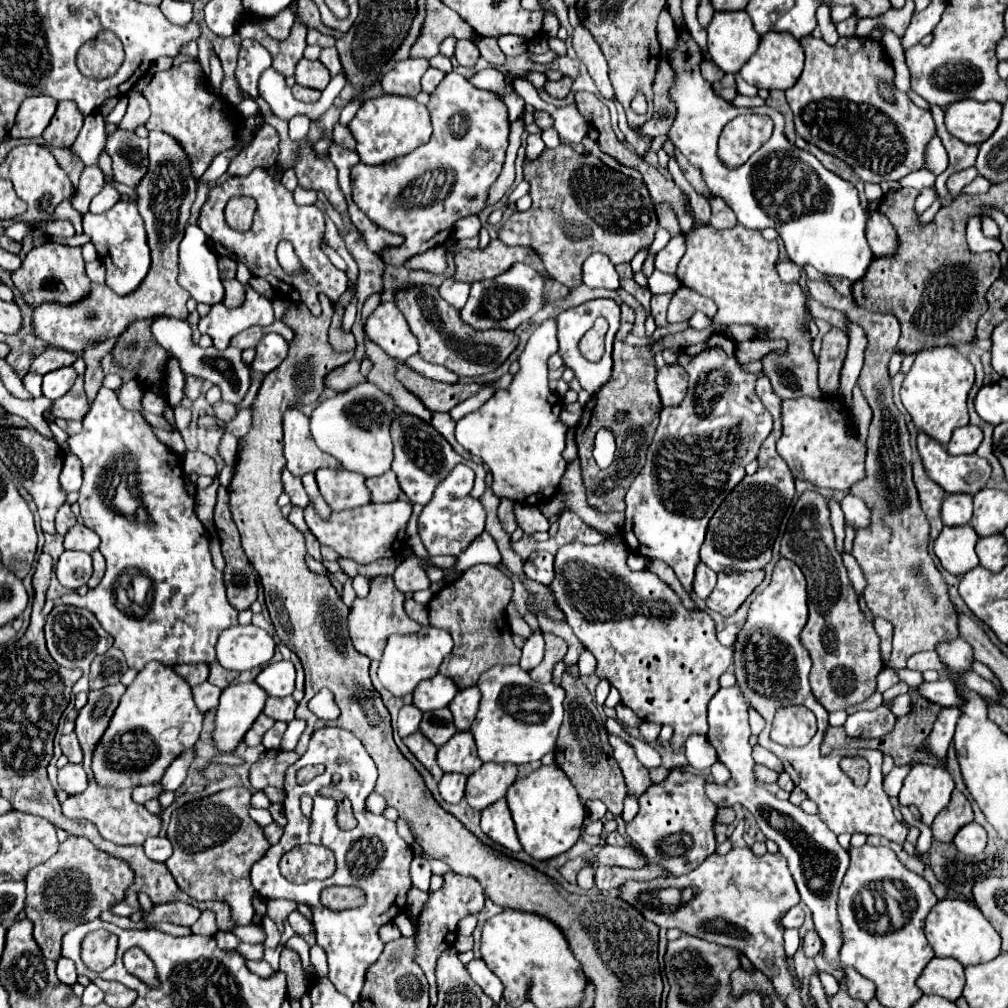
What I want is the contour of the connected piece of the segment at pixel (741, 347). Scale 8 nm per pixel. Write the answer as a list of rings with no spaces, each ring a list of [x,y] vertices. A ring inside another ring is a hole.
[[[752,339],[752,341],[744,341],[736,345],[736,359],[740,359],[742,363],[750,363],[750,361],[758,361],[762,359],[766,353],[774,351],[774,349],[784,349],[786,341],[778,339],[778,341],[760,341],[760,339]]]

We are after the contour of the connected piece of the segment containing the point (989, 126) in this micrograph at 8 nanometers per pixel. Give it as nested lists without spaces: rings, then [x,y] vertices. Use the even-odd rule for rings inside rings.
[[[962,99],[946,107],[946,129],[964,143],[980,145],[998,127],[1002,105],[996,101],[978,103],[974,99]]]

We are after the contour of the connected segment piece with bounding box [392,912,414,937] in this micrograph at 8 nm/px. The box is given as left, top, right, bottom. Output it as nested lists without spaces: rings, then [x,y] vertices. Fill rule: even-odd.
[[[405,912],[398,914],[392,921],[398,926],[402,936],[409,937],[413,935],[414,927],[406,917]]]

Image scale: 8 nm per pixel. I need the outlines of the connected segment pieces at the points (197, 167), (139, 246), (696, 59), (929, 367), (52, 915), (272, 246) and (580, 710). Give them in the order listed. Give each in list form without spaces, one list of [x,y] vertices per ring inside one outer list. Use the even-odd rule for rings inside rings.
[[[198,61],[170,67],[168,71],[156,73],[142,91],[152,111],[146,129],[158,129],[176,137],[188,153],[196,177],[204,175],[218,153],[230,149],[236,143],[236,115],[222,97],[212,95],[206,85],[198,85],[200,71],[202,67]]]
[[[120,199],[114,207],[100,215],[86,213],[82,219],[82,227],[83,232],[94,243],[100,261],[106,265],[106,285],[118,295],[128,295],[138,289],[150,269],[150,249],[146,243],[144,223],[136,205],[128,199]]]
[[[686,29],[678,33],[676,49],[666,55],[676,71],[676,85],[670,93],[678,109],[668,135],[690,165],[702,171],[710,193],[726,201],[726,205],[736,213],[738,223],[750,229],[776,229],[786,245],[788,257],[796,265],[804,267],[810,263],[822,275],[846,277],[852,283],[860,281],[872,263],[874,253],[866,241],[866,221],[870,211],[860,207],[856,187],[828,171],[812,153],[792,145],[784,137],[784,117],[766,105],[758,107],[758,113],[768,115],[774,121],[770,141],[766,141],[740,167],[726,167],[716,155],[724,123],[732,121],[736,115],[752,113],[754,109],[734,107],[712,93],[712,85],[700,75],[702,51]]]
[[[932,347],[920,351],[912,369],[908,371],[902,383],[902,403],[906,411],[912,415],[914,425],[930,435],[934,441],[946,445],[954,429],[968,425],[968,409],[966,397],[974,385],[974,365],[958,353],[956,347]]]
[[[68,837],[64,843],[60,843],[58,851],[42,865],[34,867],[28,877],[26,877],[26,917],[34,923],[34,939],[38,943],[38,947],[42,949],[42,953],[48,959],[60,959],[60,945],[62,945],[62,937],[64,933],[68,933],[68,929],[84,923],[84,921],[94,921],[100,917],[102,911],[112,909],[118,901],[124,899],[124,891],[126,887],[132,883],[132,869],[128,867],[128,863],[124,863],[118,857],[112,857],[100,849],[96,849],[86,837]]]
[[[256,169],[248,177],[230,177],[222,185],[216,185],[210,189],[206,203],[202,205],[200,217],[198,217],[198,227],[208,235],[208,239],[214,243],[214,249],[218,253],[218,245],[224,247],[230,255],[234,255],[238,261],[242,261],[254,277],[266,279],[274,291],[280,297],[294,299],[304,303],[314,315],[320,315],[320,303],[318,303],[318,293],[326,293],[332,303],[336,303],[342,293],[348,289],[348,277],[344,271],[332,265],[328,255],[322,251],[322,239],[324,239],[324,213],[316,205],[296,205],[292,191],[288,191],[280,181],[274,181],[266,169]],[[234,195],[246,195],[252,197],[258,207],[254,215],[254,223],[246,233],[234,231],[226,219],[224,219],[224,205],[228,197]],[[286,239],[294,245],[296,255],[302,261],[304,271],[294,277],[288,275],[278,259],[276,259],[276,245]],[[288,287],[288,291],[286,291]]]
[[[568,673],[562,675],[560,685],[566,691],[566,699],[564,699],[564,721],[562,721],[558,743],[556,743],[556,763],[568,775],[572,785],[578,789],[582,801],[598,799],[608,807],[612,815],[622,815],[626,783],[612,755],[608,733],[596,705],[592,703],[592,695],[588,693],[588,689],[584,687],[580,679],[574,679]]]

